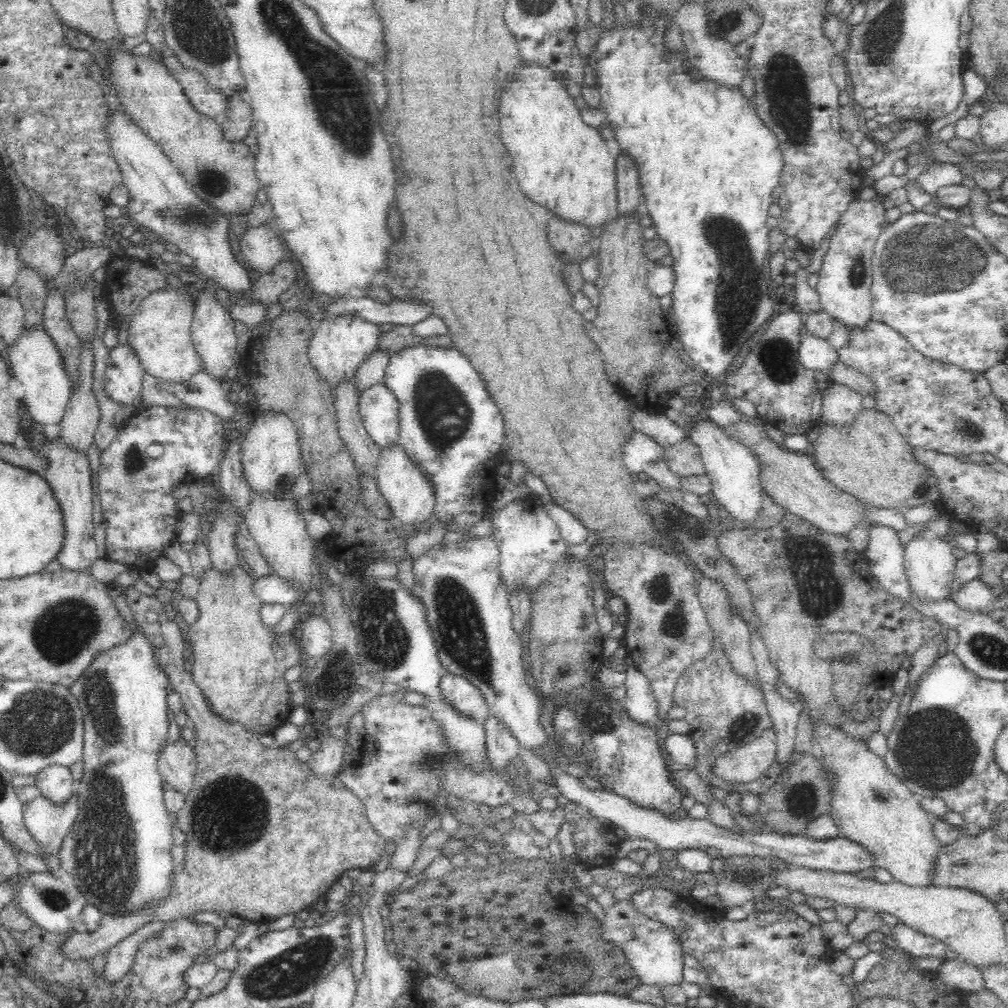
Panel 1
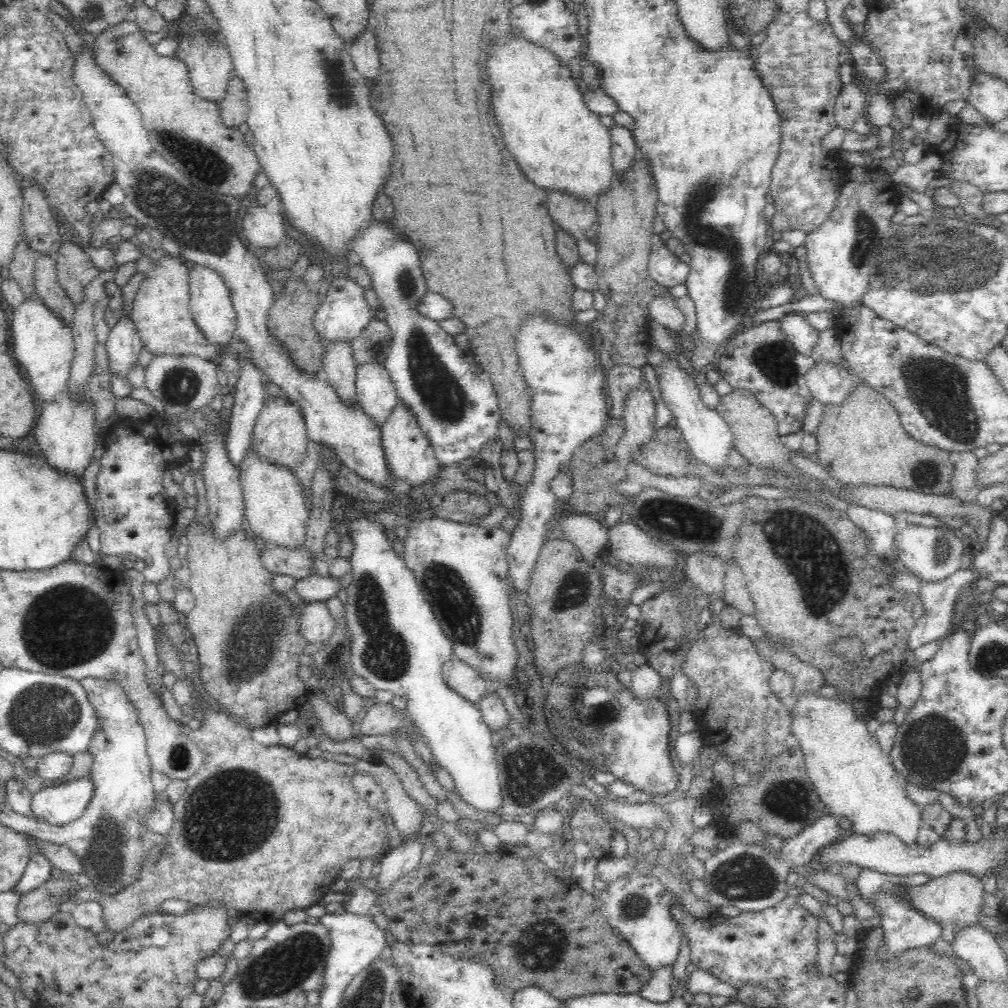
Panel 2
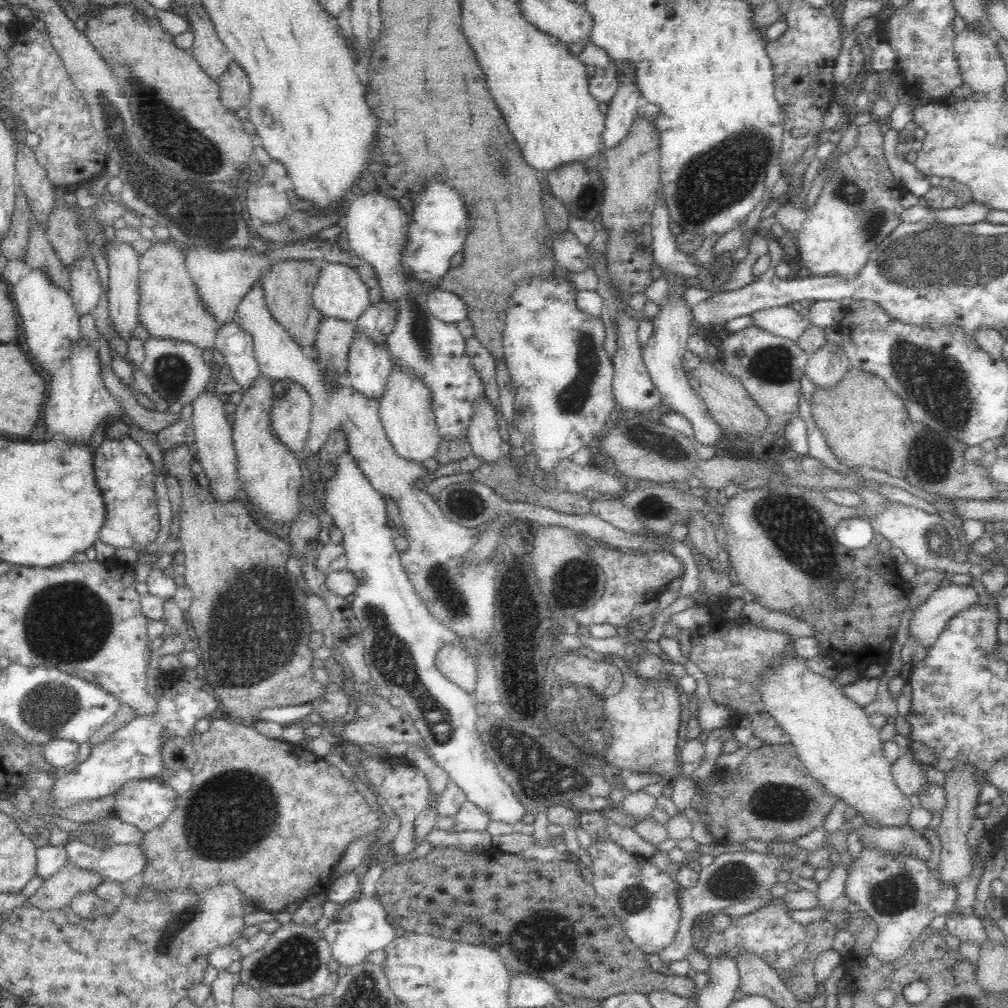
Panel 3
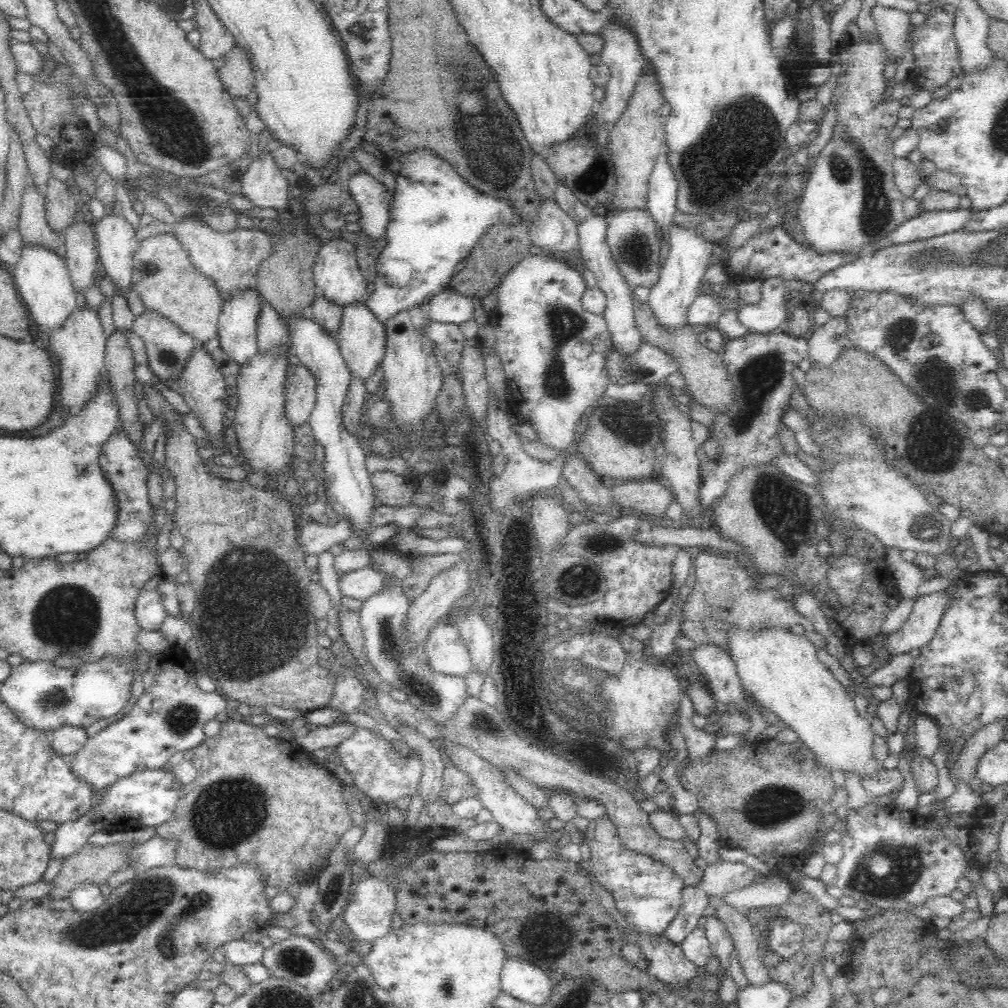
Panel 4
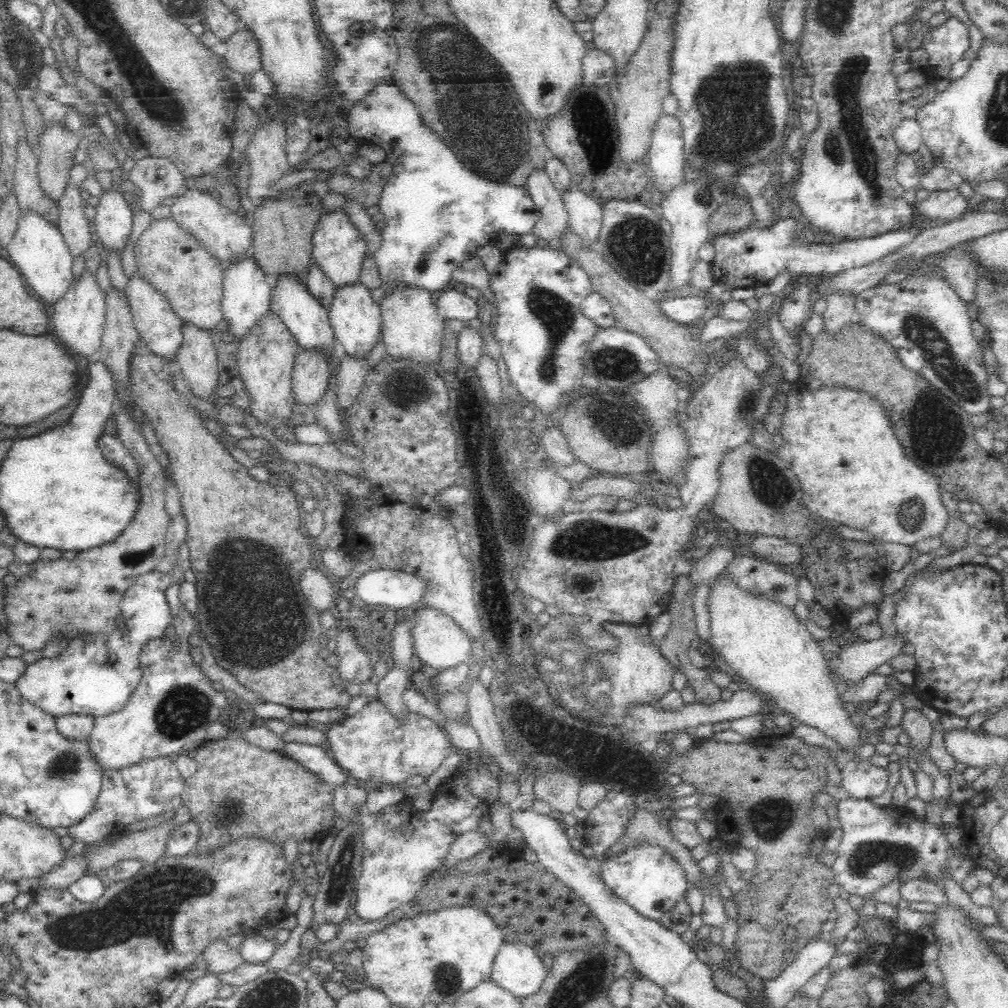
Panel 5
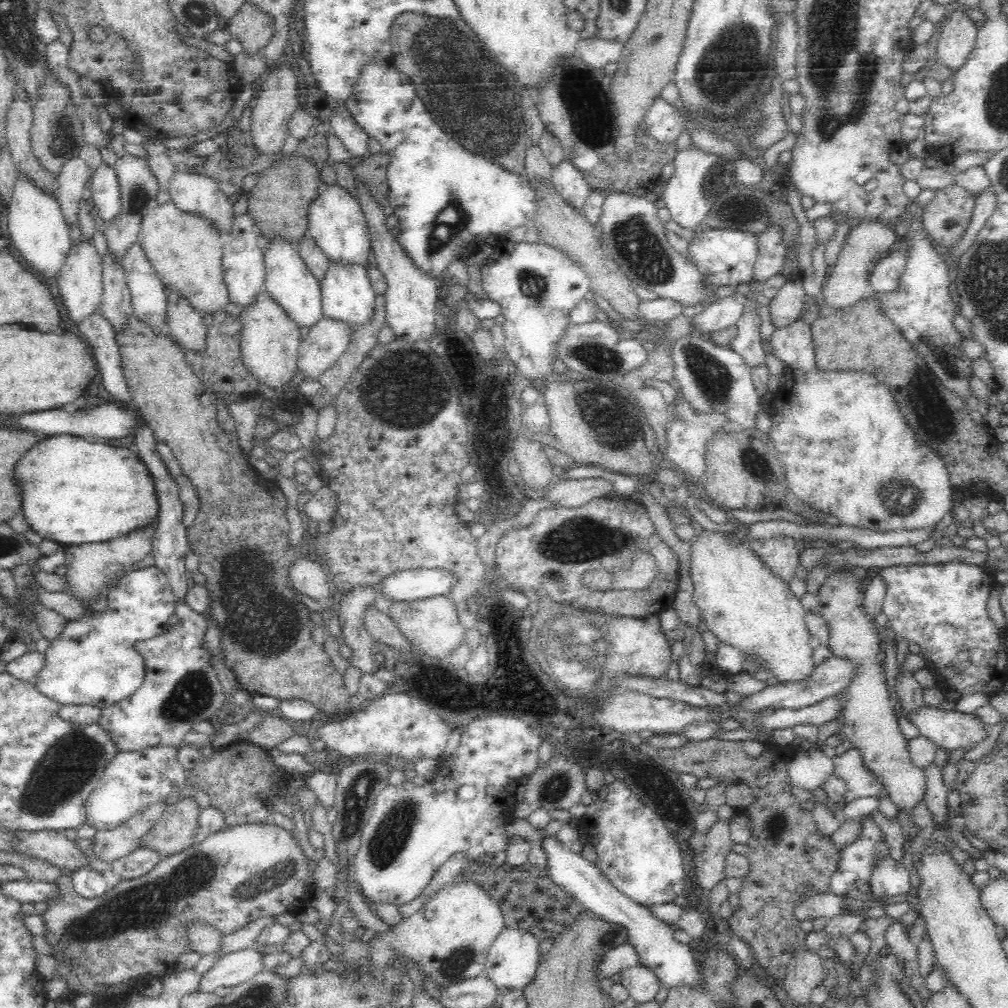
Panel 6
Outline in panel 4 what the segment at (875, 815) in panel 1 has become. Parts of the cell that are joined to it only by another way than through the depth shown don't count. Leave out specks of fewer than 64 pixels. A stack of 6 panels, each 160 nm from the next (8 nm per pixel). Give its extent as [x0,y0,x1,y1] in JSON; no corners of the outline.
[730,630,882,780]

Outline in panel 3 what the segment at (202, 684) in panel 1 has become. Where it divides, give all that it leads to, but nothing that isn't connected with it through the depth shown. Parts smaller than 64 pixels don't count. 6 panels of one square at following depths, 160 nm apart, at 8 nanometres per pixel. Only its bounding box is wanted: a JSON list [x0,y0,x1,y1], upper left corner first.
[164,445,324,723]

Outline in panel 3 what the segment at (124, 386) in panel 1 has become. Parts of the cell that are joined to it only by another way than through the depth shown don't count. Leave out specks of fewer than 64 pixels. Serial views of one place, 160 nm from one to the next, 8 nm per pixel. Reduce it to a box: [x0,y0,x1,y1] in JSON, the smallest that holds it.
[102,242,139,344]

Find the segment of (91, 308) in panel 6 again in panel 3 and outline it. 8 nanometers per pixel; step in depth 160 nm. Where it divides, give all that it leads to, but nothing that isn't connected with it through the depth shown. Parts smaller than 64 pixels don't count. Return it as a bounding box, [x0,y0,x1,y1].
[44,339,122,445]

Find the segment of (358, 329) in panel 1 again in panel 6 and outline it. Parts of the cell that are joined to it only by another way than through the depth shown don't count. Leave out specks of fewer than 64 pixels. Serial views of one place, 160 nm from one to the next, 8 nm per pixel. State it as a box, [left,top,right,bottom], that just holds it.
[306,184,371,265]

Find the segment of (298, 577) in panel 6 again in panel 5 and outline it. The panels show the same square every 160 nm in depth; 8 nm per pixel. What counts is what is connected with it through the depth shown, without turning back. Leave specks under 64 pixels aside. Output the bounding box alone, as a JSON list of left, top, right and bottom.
[300,566,337,612]

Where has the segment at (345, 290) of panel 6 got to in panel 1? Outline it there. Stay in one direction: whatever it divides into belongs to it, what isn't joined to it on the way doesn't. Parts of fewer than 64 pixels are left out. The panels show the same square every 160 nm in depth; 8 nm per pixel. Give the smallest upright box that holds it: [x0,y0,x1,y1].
[359,384,398,449]

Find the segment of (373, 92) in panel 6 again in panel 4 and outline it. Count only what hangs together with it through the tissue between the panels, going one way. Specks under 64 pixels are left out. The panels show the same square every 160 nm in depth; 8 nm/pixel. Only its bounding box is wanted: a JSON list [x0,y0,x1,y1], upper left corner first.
[365,150,518,324]

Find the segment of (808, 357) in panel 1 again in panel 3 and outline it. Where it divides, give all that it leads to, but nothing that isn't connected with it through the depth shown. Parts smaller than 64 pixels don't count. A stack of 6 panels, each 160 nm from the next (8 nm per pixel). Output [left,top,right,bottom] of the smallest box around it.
[750,305,810,342]

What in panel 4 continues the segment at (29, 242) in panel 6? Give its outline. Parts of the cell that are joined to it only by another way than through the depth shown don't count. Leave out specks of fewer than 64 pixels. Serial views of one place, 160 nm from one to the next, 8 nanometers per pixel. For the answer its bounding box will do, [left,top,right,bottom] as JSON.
[13,245,77,334]

